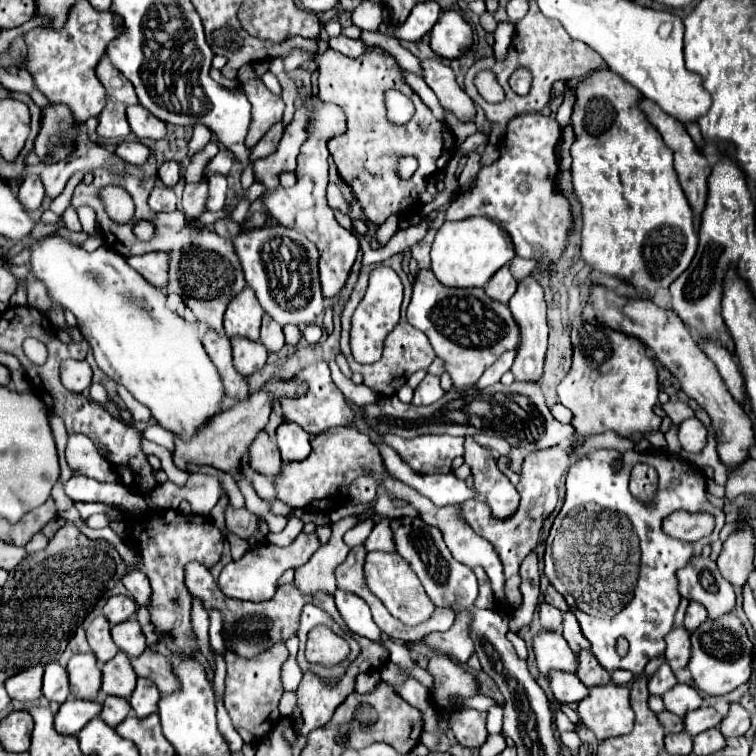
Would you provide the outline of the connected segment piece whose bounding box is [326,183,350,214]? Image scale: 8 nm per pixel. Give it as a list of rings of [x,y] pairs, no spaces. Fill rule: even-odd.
[[[329,184],[326,192],[326,200],[328,200],[328,205],[332,206],[332,208],[338,208],[338,210],[342,210],[344,214],[348,214],[348,210],[350,210],[350,206],[346,204],[346,200],[342,198],[342,192],[340,192],[340,188],[335,184]]]

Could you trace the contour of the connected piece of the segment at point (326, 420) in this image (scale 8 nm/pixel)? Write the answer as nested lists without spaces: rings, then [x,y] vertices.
[[[316,362],[316,364],[308,366],[306,370],[302,370],[298,376],[302,376],[308,382],[308,394],[304,398],[298,398],[298,400],[282,400],[280,402],[284,418],[288,422],[296,422],[310,436],[316,436],[316,434],[320,434],[320,432],[324,432],[326,428],[332,428],[332,426],[348,426],[348,424],[352,424],[354,412],[346,406],[344,394],[332,382],[330,368],[328,368],[326,362]]]

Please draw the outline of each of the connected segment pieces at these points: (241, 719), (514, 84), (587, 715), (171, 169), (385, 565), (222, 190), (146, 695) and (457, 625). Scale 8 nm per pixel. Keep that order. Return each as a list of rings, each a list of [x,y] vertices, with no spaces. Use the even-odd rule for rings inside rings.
[[[278,642],[254,658],[242,658],[242,656],[234,654],[232,650],[226,650],[224,660],[226,660],[226,668],[228,668],[228,672],[226,672],[228,714],[232,716],[232,724],[238,730],[238,734],[242,736],[242,740],[256,744],[280,720],[278,700],[284,694],[280,672],[282,672],[282,664],[288,660],[288,648],[284,642]]]
[[[518,68],[512,72],[510,76],[510,88],[516,94],[528,94],[530,92],[530,84],[532,84],[532,74],[528,68]]]
[[[606,684],[590,688],[588,698],[578,704],[578,716],[598,740],[630,732],[634,724],[634,712],[630,708],[628,686]]]
[[[164,162],[160,168],[158,168],[158,178],[164,182],[164,186],[172,188],[178,184],[180,180],[180,166],[178,162]]]
[[[368,552],[366,556],[366,564],[364,564],[364,576],[366,576],[366,586],[370,588],[370,592],[374,596],[378,596],[382,600],[382,604],[390,610],[390,614],[398,620],[402,620],[408,626],[416,626],[424,620],[428,620],[434,612],[434,604],[428,598],[426,590],[422,588],[422,582],[418,580],[416,572],[412,570],[412,566],[402,560],[400,554],[396,552]]]
[[[206,172],[206,176],[208,176],[208,200],[206,200],[204,212],[218,212],[226,204],[228,182],[226,182],[226,176],[220,176],[214,172],[210,172],[210,174]]]
[[[138,678],[136,690],[130,698],[130,706],[136,712],[136,716],[146,718],[146,716],[154,714],[158,710],[158,700],[160,700],[160,692],[158,692],[158,688],[154,688],[154,682],[150,682],[146,678]]]
[[[460,610],[450,630],[428,634],[422,638],[422,644],[428,646],[430,650],[446,654],[464,664],[474,652],[474,642],[470,638],[470,626],[472,626],[472,614],[468,610]]]

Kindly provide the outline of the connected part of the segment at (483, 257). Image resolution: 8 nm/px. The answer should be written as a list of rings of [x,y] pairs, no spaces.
[[[466,218],[460,222],[444,222],[432,242],[430,258],[434,276],[456,288],[484,288],[496,270],[506,266],[516,256],[510,236],[498,224],[486,218]]]

